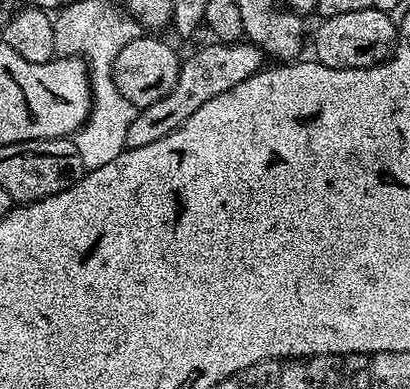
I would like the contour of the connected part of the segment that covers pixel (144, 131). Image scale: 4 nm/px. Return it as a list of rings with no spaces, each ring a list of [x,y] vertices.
[[[210,42],[204,48],[199,48],[191,57],[182,61],[177,86],[165,94],[157,102],[138,109],[129,126],[129,134],[125,134],[128,148],[149,146],[149,142],[157,142],[157,138],[165,138],[165,134],[173,134],[185,118],[190,118],[205,102],[217,98],[217,94],[225,94],[233,86],[245,82],[253,74],[264,67],[265,54],[256,44],[250,42],[220,43]]]

